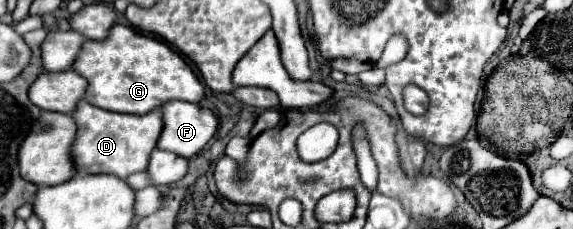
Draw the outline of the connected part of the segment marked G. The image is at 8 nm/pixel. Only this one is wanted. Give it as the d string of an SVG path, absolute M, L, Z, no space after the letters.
M127 25L121 29L109 29L109 35L101 41L85 41L81 55L77 55L73 69L89 81L85 101L99 109L115 113L149 113L163 103L179 99L199 103L203 99L203 83L165 41L137 33Z

